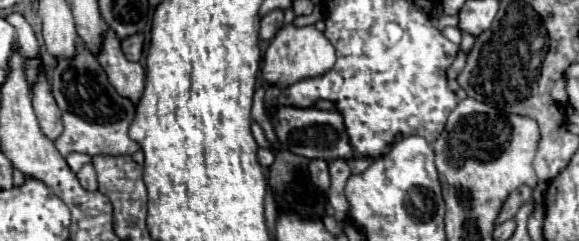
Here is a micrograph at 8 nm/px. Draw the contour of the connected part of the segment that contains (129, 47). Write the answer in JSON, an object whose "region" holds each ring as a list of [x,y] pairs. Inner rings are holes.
{"region":[[[139,34],[139,36],[129,36],[127,40],[123,40],[123,42],[121,42],[121,50],[123,50],[123,54],[125,54],[127,60],[139,62],[141,52],[143,52],[143,34]]]}

